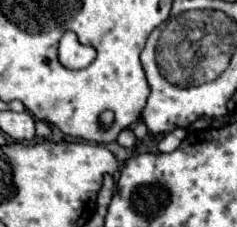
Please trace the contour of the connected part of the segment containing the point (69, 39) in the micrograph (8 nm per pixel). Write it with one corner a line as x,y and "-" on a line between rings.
66,31
58,45
58,59
66,69
84,69
96,57
96,51
88,45
82,45
72,31

